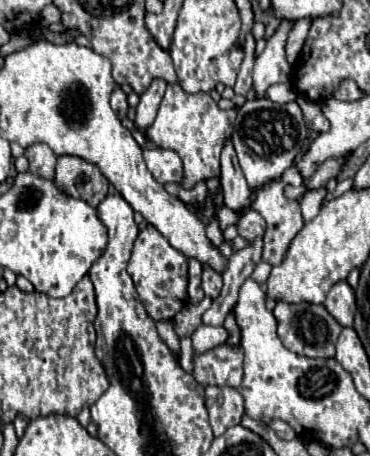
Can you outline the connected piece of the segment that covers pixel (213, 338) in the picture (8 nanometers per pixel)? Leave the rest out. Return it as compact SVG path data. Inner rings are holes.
M200 326L194 332L194 342L198 342L198 350L204 352L228 340L228 330L224 326Z

